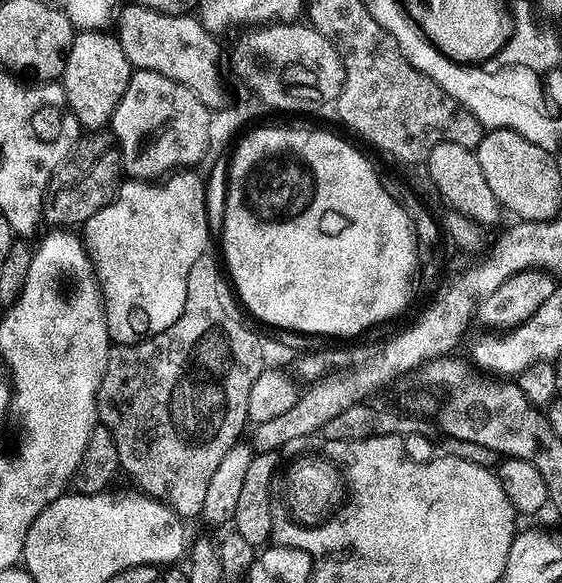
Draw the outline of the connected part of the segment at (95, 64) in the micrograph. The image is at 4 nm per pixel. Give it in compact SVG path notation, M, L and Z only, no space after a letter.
M81 30L72 39L64 65L62 85L68 106L81 127L96 132L107 127L126 92L134 73L132 61L126 56L119 37L102 30Z

